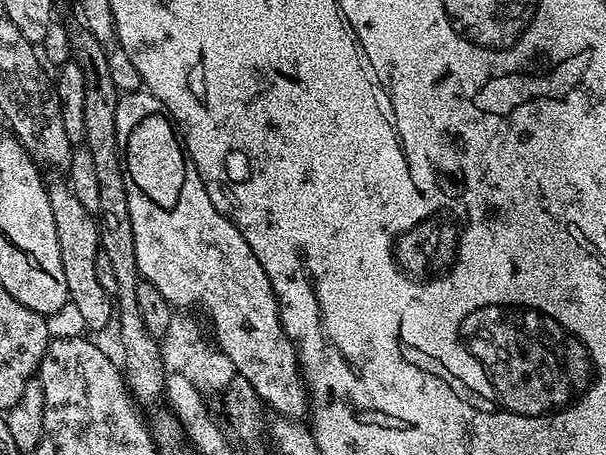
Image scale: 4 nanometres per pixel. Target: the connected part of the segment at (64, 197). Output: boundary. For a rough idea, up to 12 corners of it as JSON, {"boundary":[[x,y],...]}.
{"boundary":[[49,180],[68,303],[93,328],[115,320],[98,283],[99,220]]}

